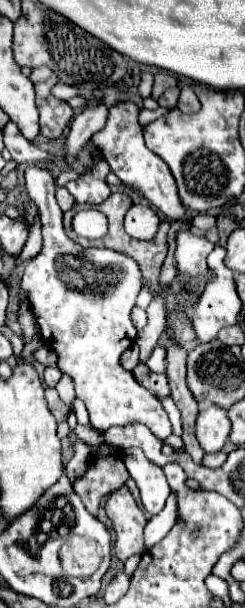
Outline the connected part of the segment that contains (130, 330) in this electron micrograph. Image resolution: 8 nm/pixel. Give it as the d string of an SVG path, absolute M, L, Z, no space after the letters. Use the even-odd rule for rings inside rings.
M32 166L26 170L26 190L34 204L40 210L42 218L42 236L44 244L38 256L26 262L24 276L20 288L28 294L32 304L32 312L36 316L42 342L50 346L58 356L58 368L66 372L76 388L76 398L80 398L90 414L90 424L98 432L106 432L112 426L130 426L144 424L152 430L152 434L160 440L172 434L170 420L166 416L164 406L156 396L152 396L146 388L142 388L132 372L126 372L120 366L120 356L128 350L136 338L136 328L130 320L130 312L136 306L136 296L142 288L140 282L140 266L132 262L126 254L108 248L82 248L74 240L64 234L62 228L62 210L54 198L54 176L48 168ZM62 254L82 256L90 260L96 270L106 266L114 266L114 276L118 276L118 284L94 294L84 294L70 290L60 282L56 272L56 260Z

